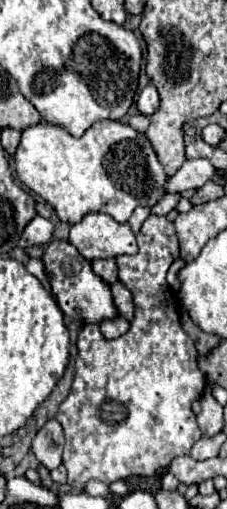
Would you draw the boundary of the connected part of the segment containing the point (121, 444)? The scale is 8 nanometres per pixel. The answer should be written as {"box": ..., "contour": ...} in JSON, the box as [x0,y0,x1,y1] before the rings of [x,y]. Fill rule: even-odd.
{"box":[57,214,207,490],"contour":[[[151,214],[137,234],[137,244],[139,252],[135,256],[115,258],[119,266],[119,282],[131,290],[135,304],[135,316],[129,322],[129,330],[113,340],[107,340],[99,332],[99,324],[85,324],[79,330],[75,378],[69,396],[59,404],[57,420],[67,438],[63,464],[69,472],[67,484],[75,490],[83,490],[93,478],[111,484],[129,476],[153,476],[157,468],[167,468],[173,458],[189,454],[191,446],[201,438],[191,404],[201,398],[207,378],[197,366],[197,348],[193,340],[181,328],[177,298],[165,282],[169,266],[179,258],[175,226],[167,222],[165,216]]]}

